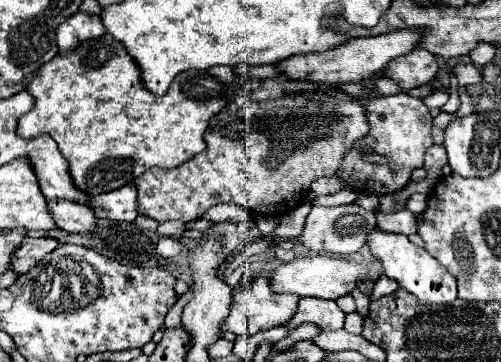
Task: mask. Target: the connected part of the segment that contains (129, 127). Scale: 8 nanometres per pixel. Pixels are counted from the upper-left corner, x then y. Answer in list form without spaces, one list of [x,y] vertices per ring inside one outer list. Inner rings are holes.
[[[104,34],[98,40],[80,44],[70,54],[56,54],[36,72],[36,78],[30,78],[26,90],[36,98],[36,104],[20,118],[18,134],[22,138],[50,134],[70,164],[74,184],[80,190],[96,196],[122,188],[152,166],[176,168],[204,152],[204,132],[210,118],[216,116],[228,102],[232,102],[236,90],[240,90],[240,84],[234,66],[212,66],[208,70],[182,72],[180,80],[174,80],[164,96],[156,96],[148,92],[140,80],[140,68],[126,52],[126,46],[112,38],[112,34]]]

